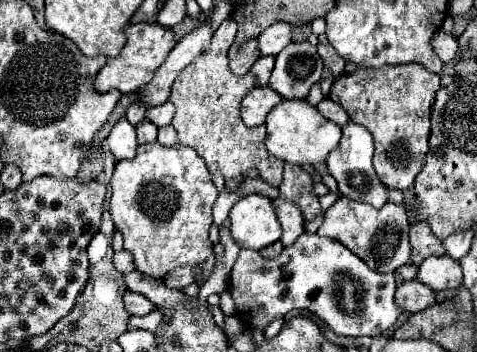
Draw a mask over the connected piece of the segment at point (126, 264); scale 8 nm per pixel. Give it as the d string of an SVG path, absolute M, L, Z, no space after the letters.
M121 250L121 252L115 252L113 256L113 264L119 272L127 274L127 272L133 272L135 266L133 266L133 256L127 252L127 250Z

